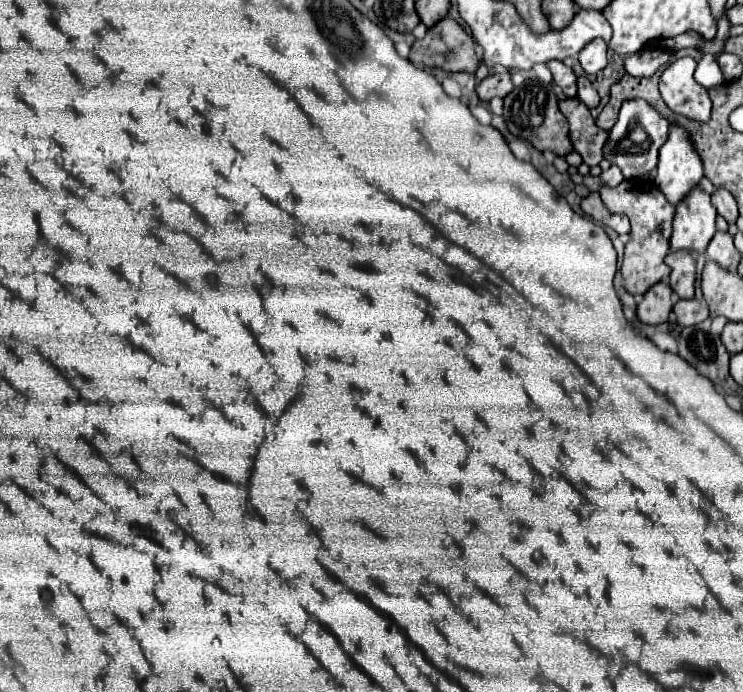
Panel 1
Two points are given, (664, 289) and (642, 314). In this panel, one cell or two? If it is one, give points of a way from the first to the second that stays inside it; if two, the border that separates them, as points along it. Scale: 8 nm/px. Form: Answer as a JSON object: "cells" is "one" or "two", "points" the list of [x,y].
{"cells":"one","points":[[664,304],[647,317]]}

